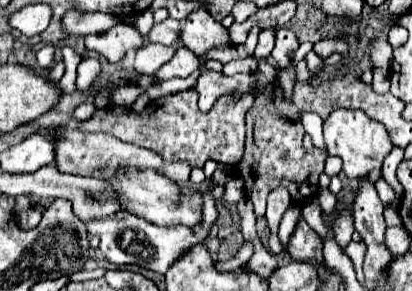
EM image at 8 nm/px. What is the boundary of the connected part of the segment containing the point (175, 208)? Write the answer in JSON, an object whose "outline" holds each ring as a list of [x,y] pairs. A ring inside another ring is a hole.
{"outline":[[[119,168],[113,178],[105,178],[113,188],[117,200],[121,202],[121,210],[145,218],[153,224],[185,224],[193,226],[201,220],[201,192],[193,188],[179,188],[167,176],[155,170],[135,170],[135,168]]]}

